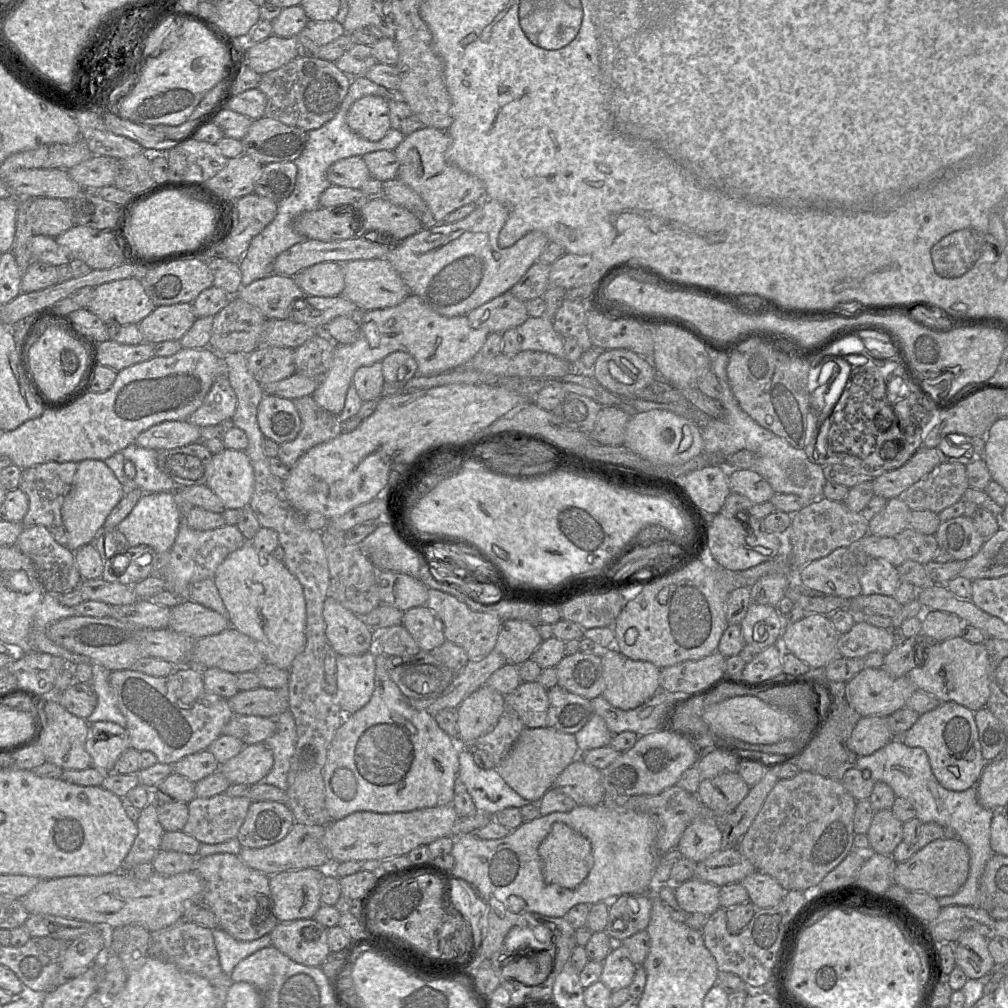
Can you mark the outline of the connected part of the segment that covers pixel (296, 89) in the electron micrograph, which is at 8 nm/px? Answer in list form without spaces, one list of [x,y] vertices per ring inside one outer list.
[[[300,54],[282,67],[261,76],[258,88],[266,97],[264,116],[278,120],[289,126],[298,127],[306,132],[320,128],[335,116],[351,83],[351,77],[339,70],[334,62],[306,54]]]

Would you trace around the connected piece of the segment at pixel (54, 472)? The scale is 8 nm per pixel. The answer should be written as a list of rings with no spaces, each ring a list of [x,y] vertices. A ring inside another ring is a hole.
[[[47,462],[22,469],[19,489],[28,497],[28,511],[22,520],[25,527],[34,525],[44,526],[52,535],[55,542],[66,546],[67,531],[63,524],[61,509],[65,497],[69,493],[78,463]]]

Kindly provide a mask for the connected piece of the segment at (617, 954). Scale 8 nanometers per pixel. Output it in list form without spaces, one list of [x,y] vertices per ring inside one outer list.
[[[614,945],[603,961],[603,972],[600,981],[612,992],[628,988],[635,976],[637,966],[622,945]]]

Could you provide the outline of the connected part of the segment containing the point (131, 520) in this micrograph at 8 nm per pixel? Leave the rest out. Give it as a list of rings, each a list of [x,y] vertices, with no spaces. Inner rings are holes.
[[[174,492],[144,493],[132,511],[116,529],[126,538],[130,547],[146,545],[153,548],[158,555],[158,562],[151,574],[164,578],[164,568],[169,562],[169,553],[176,539],[180,526],[180,512],[175,502]]]

